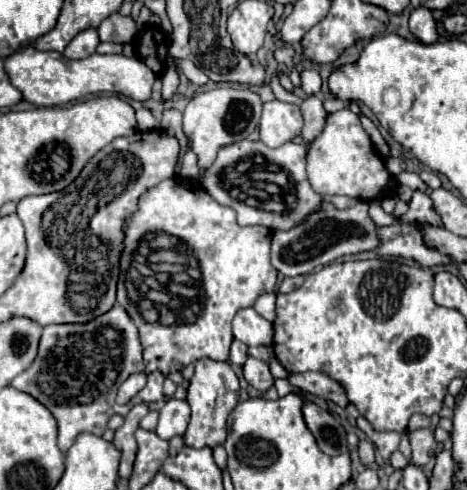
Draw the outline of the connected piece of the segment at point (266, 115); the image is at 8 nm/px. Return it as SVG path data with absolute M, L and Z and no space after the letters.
M270 101L264 103L260 119L260 141L268 147L280 147L302 131L302 113L298 105Z

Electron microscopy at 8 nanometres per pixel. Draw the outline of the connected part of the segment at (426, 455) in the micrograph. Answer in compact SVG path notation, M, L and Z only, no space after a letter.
M434 415L430 419L430 425L424 427L424 429L414 429L410 431L408 429L408 439L410 439L410 445L412 445L412 461L416 465L426 465L434 453L436 453L436 439L434 439L434 429L438 427L438 415Z

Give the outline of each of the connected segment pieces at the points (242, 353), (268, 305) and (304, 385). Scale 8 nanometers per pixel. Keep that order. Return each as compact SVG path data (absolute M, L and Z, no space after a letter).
M234 339L232 349L230 349L230 363L244 365L246 359L248 359L248 345L244 345L244 343L240 343L240 341Z
M266 293L256 299L254 309L268 321L276 321L276 293Z
M308 371L308 373L296 373L288 375L288 381L298 387L300 391L312 393L316 397L322 397L326 401L334 401L340 407L348 405L348 397L344 395L344 389L340 383L336 383L332 377L320 373L320 371Z

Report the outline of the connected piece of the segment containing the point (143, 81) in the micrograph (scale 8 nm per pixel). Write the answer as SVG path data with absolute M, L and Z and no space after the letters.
M26 47L16 51L14 55L4 59L6 73L12 81L12 85L22 91L24 101L30 101L40 107L56 107L56 105L68 105L70 101L82 99L92 93L120 93L124 97L136 99L136 101L148 101L152 93L152 85L156 75L148 71L146 63L138 57L126 57L126 55L90 55L86 59L74 61L64 57L56 51L38 51L34 47Z

